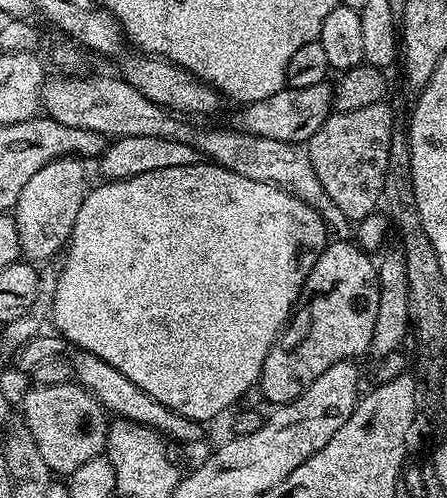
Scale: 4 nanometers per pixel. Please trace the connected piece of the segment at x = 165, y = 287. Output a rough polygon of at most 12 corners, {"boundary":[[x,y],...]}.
{"boundary":[[214,163],[86,190],[53,325],[208,423],[328,229]]}

